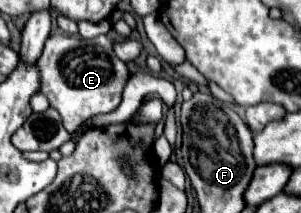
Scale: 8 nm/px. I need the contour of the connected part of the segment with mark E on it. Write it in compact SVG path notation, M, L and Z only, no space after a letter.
M50 34L44 52L38 58L38 68L42 76L40 92L46 94L50 106L58 110L68 132L74 132L82 122L96 114L116 110L130 78L126 64L114 54L114 40L108 36L82 40L66 34Z

